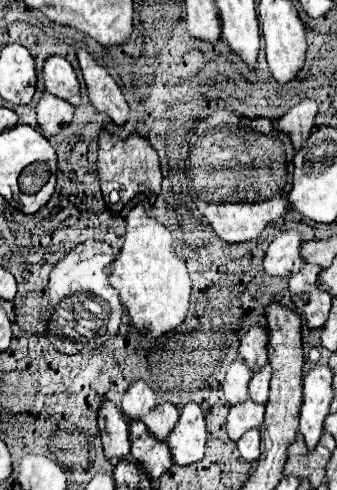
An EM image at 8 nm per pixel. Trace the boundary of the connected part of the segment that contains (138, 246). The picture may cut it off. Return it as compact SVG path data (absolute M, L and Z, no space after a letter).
M136 205L126 217L126 241L122 251L110 265L110 285L118 289L132 323L140 333L154 339L176 329L190 307L192 281L184 259L176 257L172 243L172 231L150 217L144 205Z

